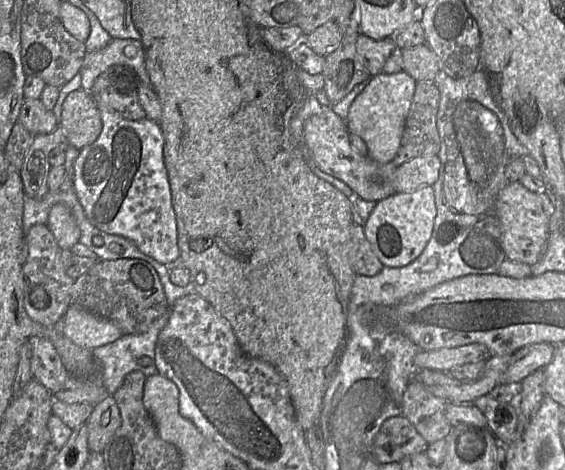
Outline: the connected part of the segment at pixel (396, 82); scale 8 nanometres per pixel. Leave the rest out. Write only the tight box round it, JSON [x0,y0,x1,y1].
[346,70,417,164]

